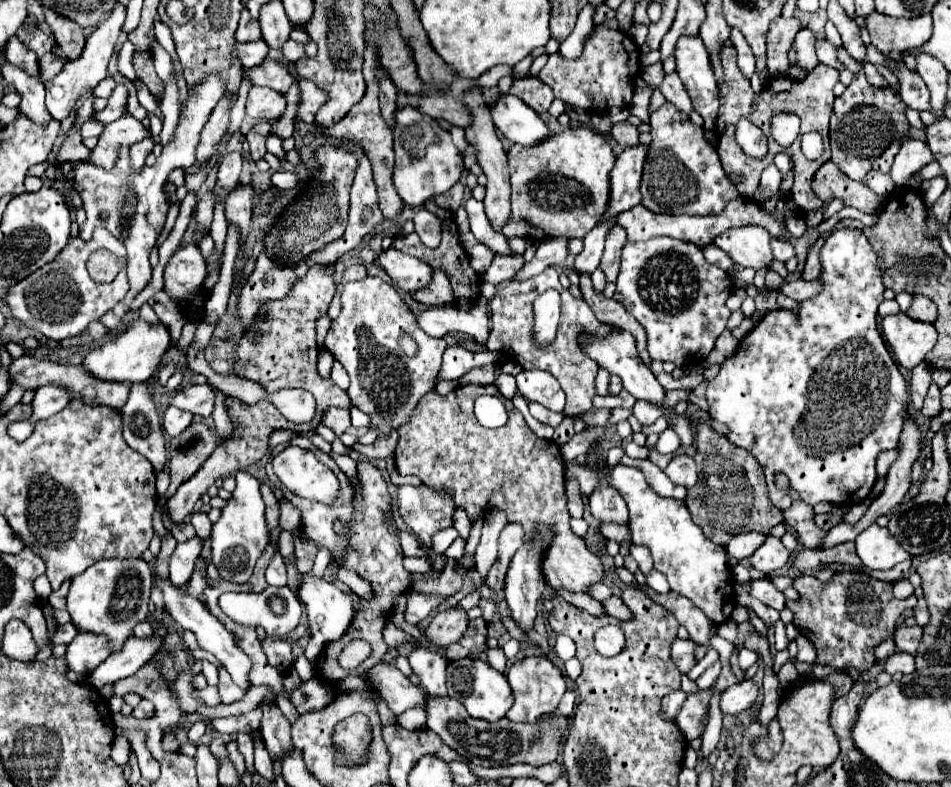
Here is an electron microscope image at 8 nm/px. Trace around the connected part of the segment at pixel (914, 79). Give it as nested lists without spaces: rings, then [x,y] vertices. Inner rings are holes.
[[[894,61],[892,73],[898,79],[904,103],[916,111],[930,111],[930,91],[926,89],[922,77],[918,77],[916,71],[910,71],[902,61]]]

